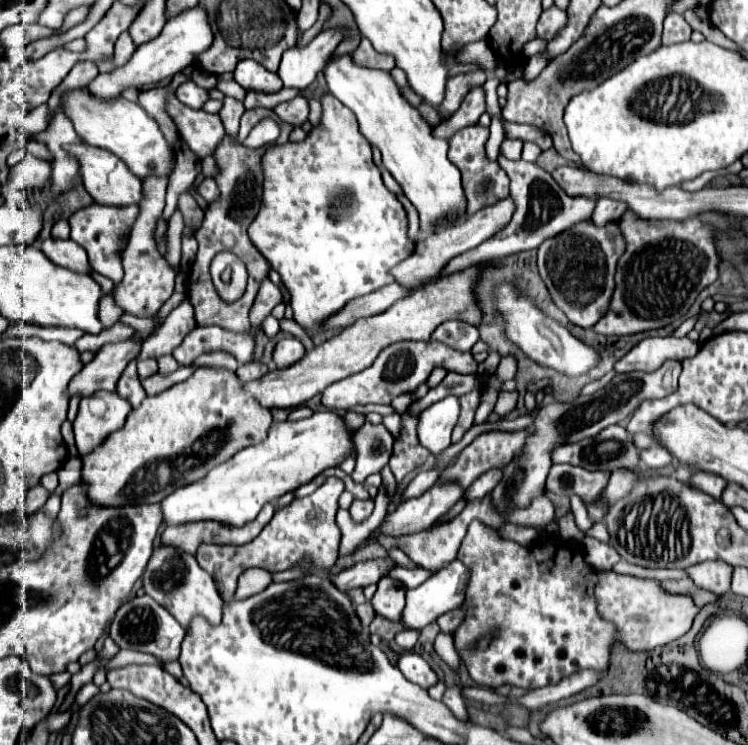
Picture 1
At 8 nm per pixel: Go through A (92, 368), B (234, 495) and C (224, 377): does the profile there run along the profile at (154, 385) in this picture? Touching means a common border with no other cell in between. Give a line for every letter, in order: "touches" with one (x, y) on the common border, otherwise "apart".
A: apart
B: apart
C: touches (173, 384)

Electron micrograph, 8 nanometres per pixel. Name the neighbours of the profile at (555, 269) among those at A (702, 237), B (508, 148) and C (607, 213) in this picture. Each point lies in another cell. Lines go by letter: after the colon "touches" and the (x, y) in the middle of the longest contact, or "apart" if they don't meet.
A: touches (615, 272)
B: apart
C: touches (602, 225)

